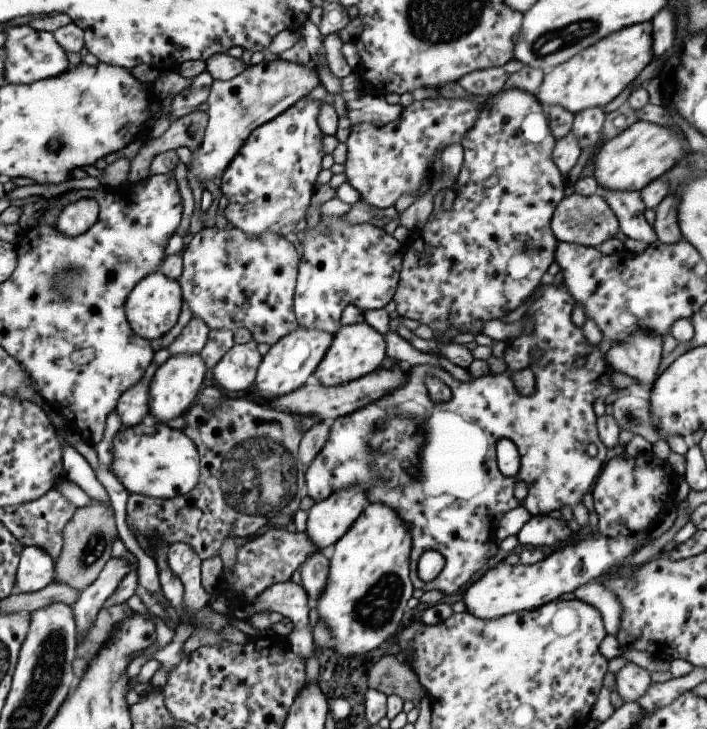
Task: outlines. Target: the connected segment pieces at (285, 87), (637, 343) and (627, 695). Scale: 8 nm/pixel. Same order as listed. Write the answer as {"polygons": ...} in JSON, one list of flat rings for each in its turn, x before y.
{"polygons":[[[278,59,262,61,247,67,244,72,227,81,215,80,212,83,208,104,209,117,202,146,192,153,192,172,196,184,205,189,206,182,216,182,226,166,242,148,243,142,256,128,270,122,295,102,305,97,321,84,319,72,312,62,302,66,298,62]],[[646,332,632,334,628,342,611,346,606,362,613,371,622,372,652,392,662,360,662,338]],[[629,663,616,673,616,690,624,702,638,702,650,688,651,674,640,666]]]}

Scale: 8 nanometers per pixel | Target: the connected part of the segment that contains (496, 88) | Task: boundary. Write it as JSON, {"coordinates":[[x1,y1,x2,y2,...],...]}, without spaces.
{"coordinates":[[494,67,465,74,457,83,470,95,490,97,502,92,508,77,502,67]]}

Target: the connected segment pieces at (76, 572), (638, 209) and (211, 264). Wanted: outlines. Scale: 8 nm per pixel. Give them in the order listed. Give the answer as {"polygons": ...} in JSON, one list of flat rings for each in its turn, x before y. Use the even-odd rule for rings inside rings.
{"polygons":[[[90,499,88,506,77,507,63,530,63,546,55,562,55,582,65,583,80,593,98,578,112,554,112,543,118,538,114,509]],[[602,190,601,195,612,209,618,219,620,230,627,238,634,238,648,245,658,241,651,224,646,222,644,217,645,204,639,191,612,192,612,190]],[[220,226,203,228,188,236,181,252,184,272,177,281,181,286,183,301,188,304,193,316,200,318,210,330,250,330,257,343,266,342,272,346,299,326,293,309,300,262,296,248,297,245,270,230,254,236,234,226,230,230]]]}

